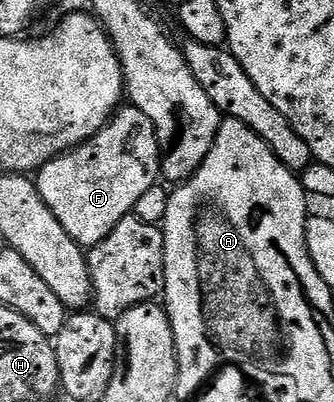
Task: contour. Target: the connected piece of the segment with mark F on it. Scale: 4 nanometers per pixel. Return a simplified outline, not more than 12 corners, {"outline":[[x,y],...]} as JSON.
{"outline":[[123,107],[38,170],[81,247],[134,214],[160,177],[149,115]]}

